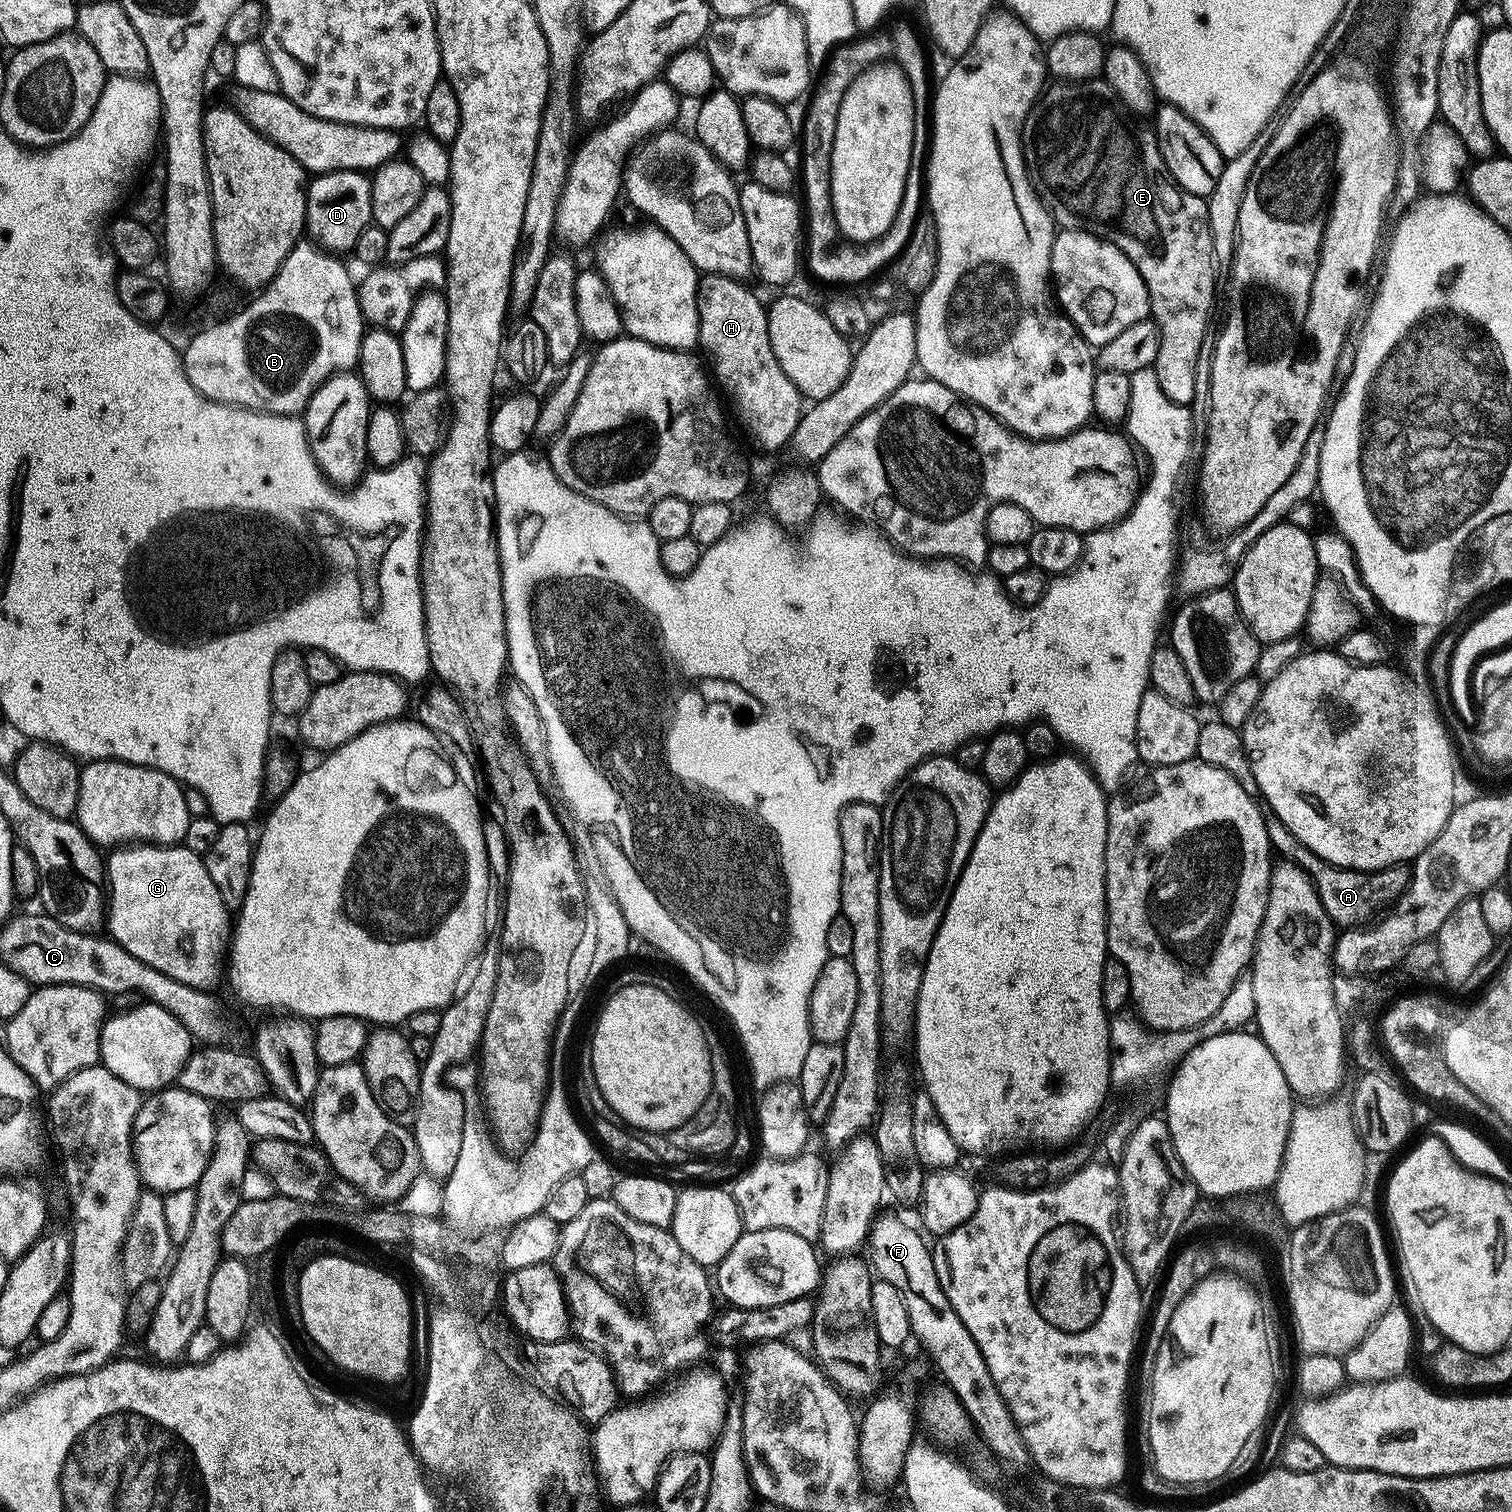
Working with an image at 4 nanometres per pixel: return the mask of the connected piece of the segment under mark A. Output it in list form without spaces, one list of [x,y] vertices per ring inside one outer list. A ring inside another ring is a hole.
[[[1296,842],[1291,845],[1293,864],[1303,868],[1311,876],[1315,888],[1319,892],[1322,906],[1337,929],[1363,929],[1373,923],[1372,915],[1383,904],[1399,901],[1405,895],[1406,889],[1413,883],[1413,873],[1404,872],[1403,867],[1397,866],[1379,872],[1353,872],[1347,868],[1326,866],[1319,856],[1315,856],[1304,844]]]

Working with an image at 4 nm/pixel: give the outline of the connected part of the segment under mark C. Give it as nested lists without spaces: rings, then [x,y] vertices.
[[[68,928],[68,934],[44,934],[44,938],[28,938],[28,958],[24,958],[26,946],[16,946],[16,954],[3,967],[11,973],[24,973],[24,962],[28,962],[26,980],[29,985],[82,984],[103,994],[110,992],[133,992],[144,997],[146,962],[134,958],[121,944],[112,938],[103,940],[100,934],[75,932]]]

